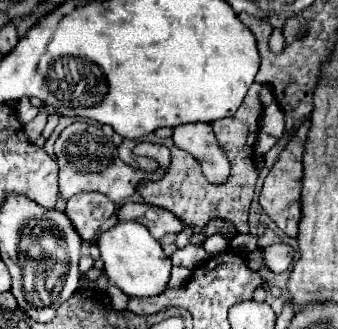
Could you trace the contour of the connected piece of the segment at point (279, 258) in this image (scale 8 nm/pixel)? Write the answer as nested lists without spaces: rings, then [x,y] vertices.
[[[272,244],[272,246],[262,248],[264,266],[274,274],[284,272],[292,264],[292,256],[294,256],[294,252],[286,244]]]

